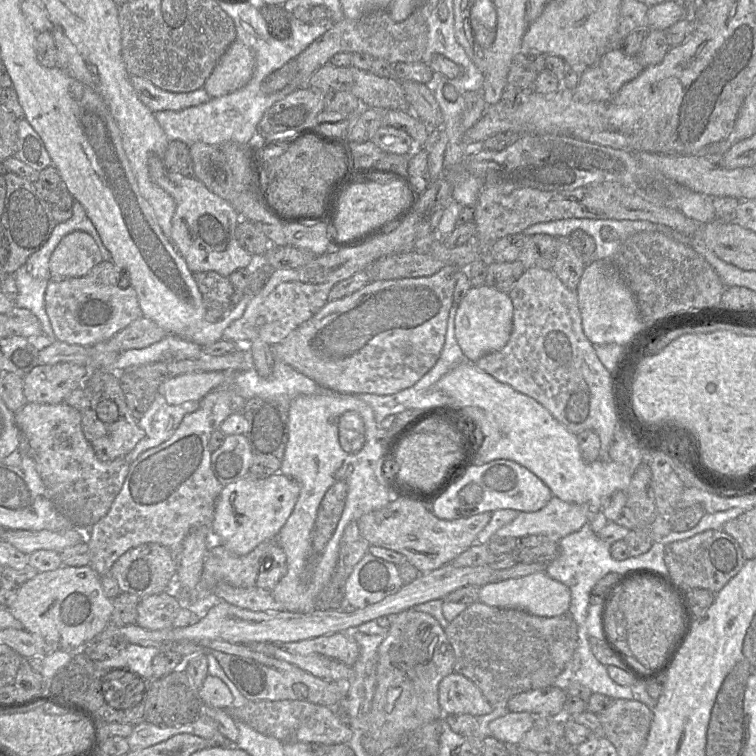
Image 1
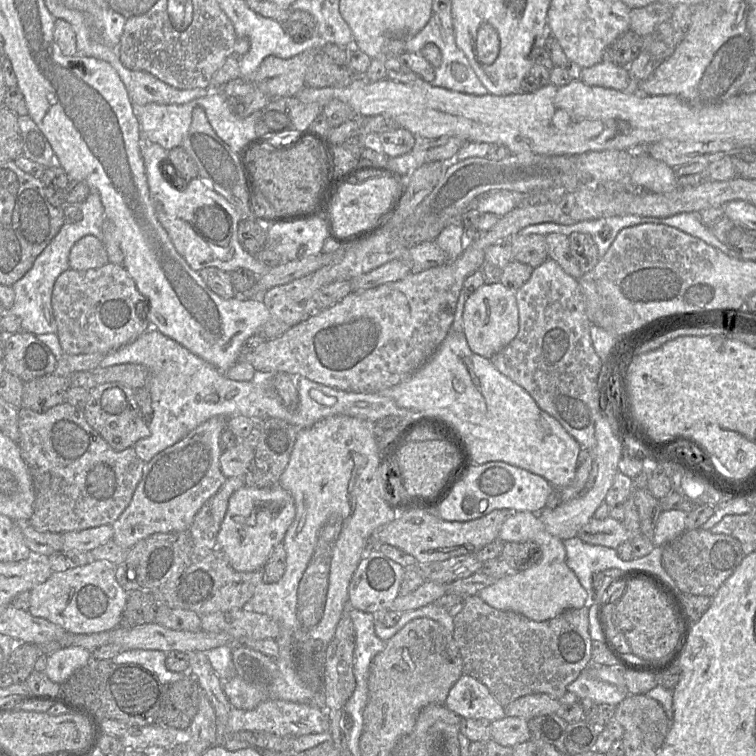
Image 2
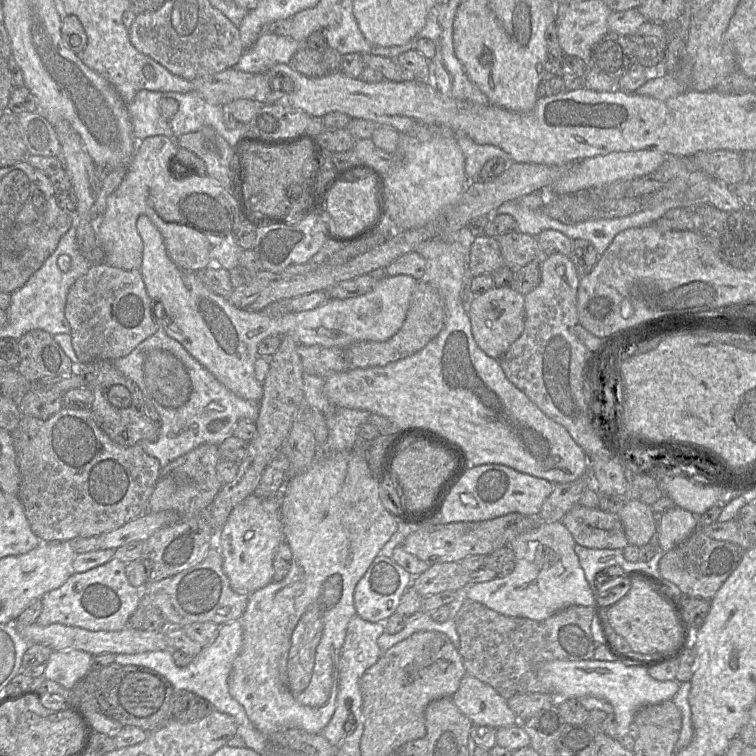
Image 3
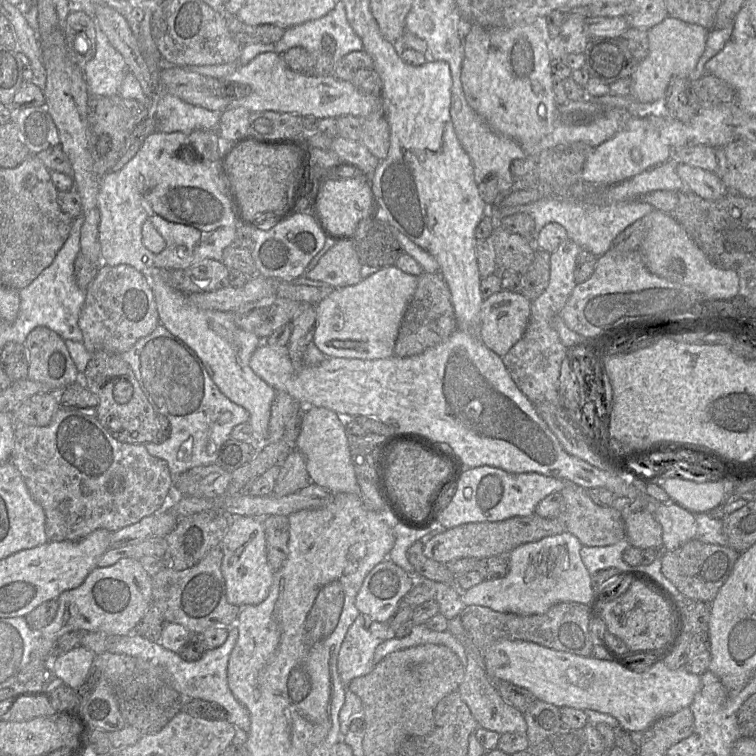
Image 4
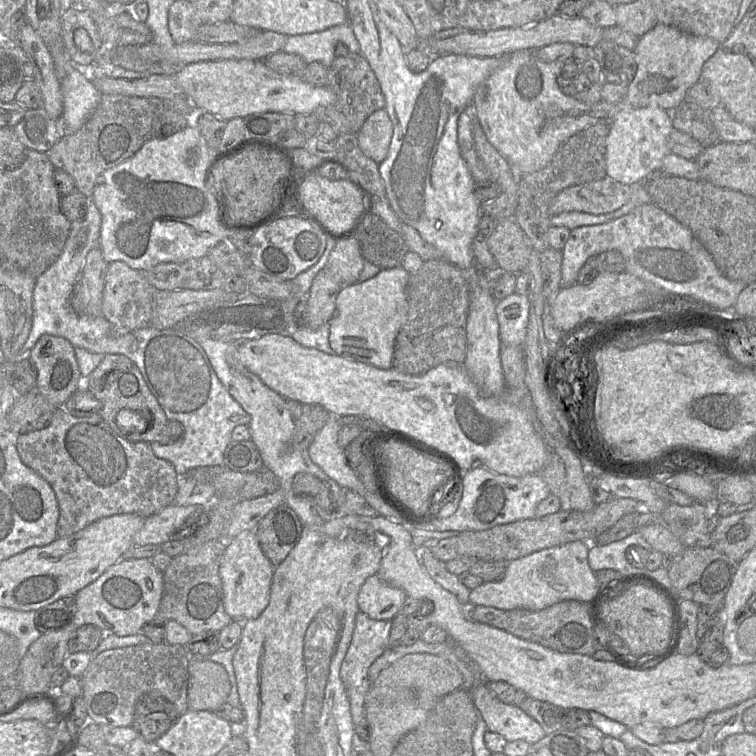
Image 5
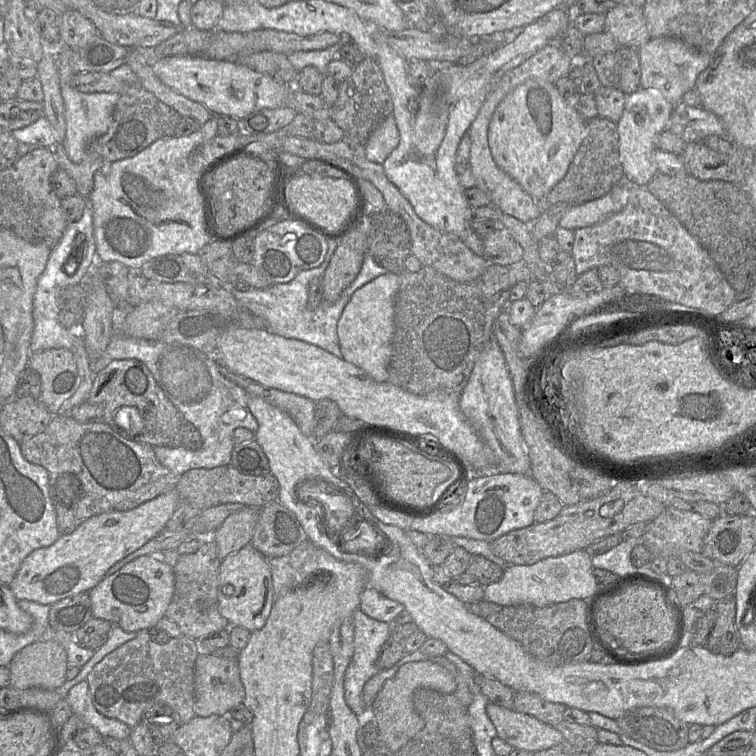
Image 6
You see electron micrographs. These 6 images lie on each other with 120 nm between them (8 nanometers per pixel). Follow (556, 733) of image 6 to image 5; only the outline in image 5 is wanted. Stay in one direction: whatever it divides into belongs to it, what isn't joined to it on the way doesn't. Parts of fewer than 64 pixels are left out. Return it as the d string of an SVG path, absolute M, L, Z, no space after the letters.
M478 683L470 691L472 702L478 712L481 714L483 720L490 732L498 733L503 736L508 742L523 740L529 745L532 745L546 736L541 725L521 710L520 707L509 705L501 702L487 687L486 683Z

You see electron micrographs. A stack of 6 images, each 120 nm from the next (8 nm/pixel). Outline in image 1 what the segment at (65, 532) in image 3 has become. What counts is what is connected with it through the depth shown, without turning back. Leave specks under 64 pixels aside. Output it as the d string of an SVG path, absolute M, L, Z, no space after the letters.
M27 402L14 413L16 425L27 441L27 452L36 464L49 498L54 502L56 508L72 522L75 528L91 528L109 511L111 504L123 486L130 464L124 457L119 457L110 462L100 461L84 436L80 411L67 403Z

